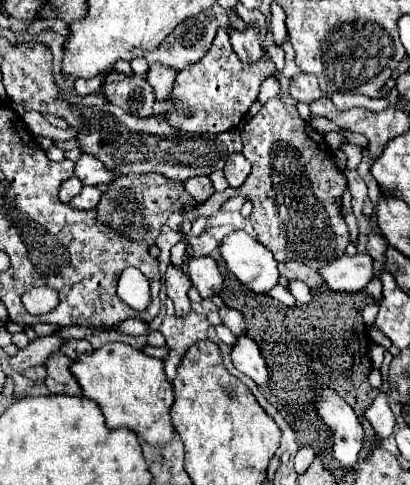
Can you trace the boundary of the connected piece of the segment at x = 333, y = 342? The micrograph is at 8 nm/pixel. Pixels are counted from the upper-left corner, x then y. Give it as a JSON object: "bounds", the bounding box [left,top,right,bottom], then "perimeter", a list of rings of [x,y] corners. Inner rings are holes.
{"bounds":[218,261,378,445],"perimeter":[[[220,261],[220,271],[224,275],[224,285],[218,295],[222,297],[226,307],[232,307],[244,315],[246,335],[252,341],[256,341],[268,365],[268,373],[270,373],[268,385],[258,389],[260,395],[256,395],[262,409],[270,417],[282,415],[288,421],[288,425],[294,429],[296,441],[300,445],[302,443],[300,423],[312,423],[308,421],[312,417],[308,417],[308,413],[304,411],[314,409],[312,403],[318,397],[316,389],[326,385],[352,405],[352,409],[358,413],[366,429],[368,435],[366,441],[372,443],[376,439],[376,431],[364,419],[364,411],[376,399],[378,389],[374,389],[368,381],[368,373],[372,371],[372,361],[368,357],[370,341],[366,337],[366,327],[360,315],[362,293],[334,293],[328,287],[316,287],[312,289],[310,303],[286,307],[268,295],[248,291],[224,267],[222,261]],[[352,295],[358,295],[358,299],[352,299]],[[300,393],[308,393],[308,395],[300,395]]]}

